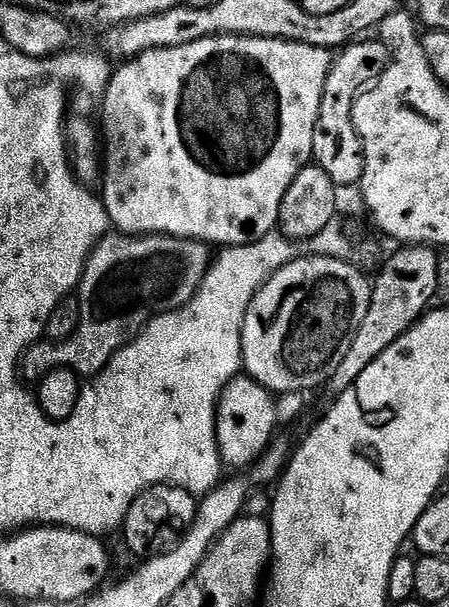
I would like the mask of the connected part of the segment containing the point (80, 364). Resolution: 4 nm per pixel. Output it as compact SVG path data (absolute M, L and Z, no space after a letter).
M154 234L104 236L91 251L77 289L83 308L79 329L69 340L32 344L23 353L22 379L38 382L54 368L71 368L80 378L96 376L158 313L184 308L198 294L212 259L212 245L201 240Z

